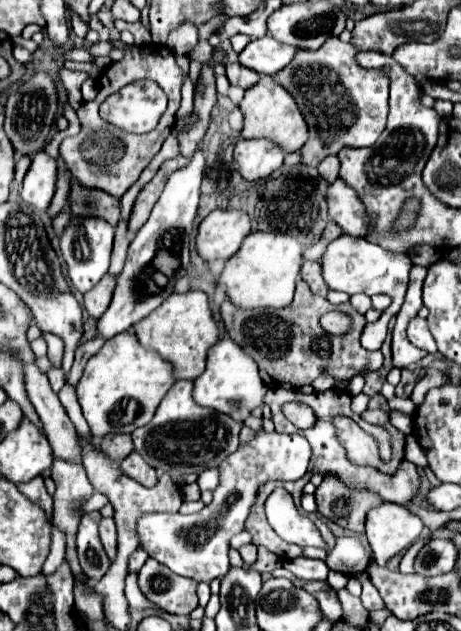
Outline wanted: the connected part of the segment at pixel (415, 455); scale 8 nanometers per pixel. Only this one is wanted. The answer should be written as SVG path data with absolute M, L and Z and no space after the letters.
M406 436L406 460L414 462L420 468L426 468L428 466L426 454L424 454L422 446L418 444L418 440L414 436Z

